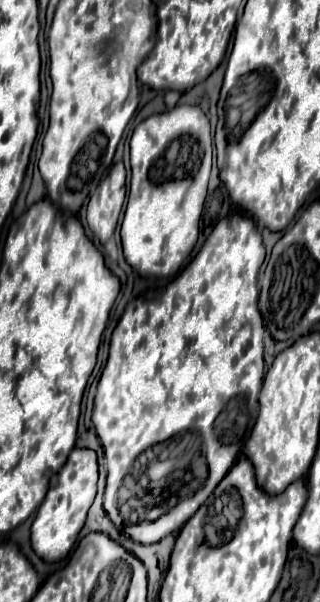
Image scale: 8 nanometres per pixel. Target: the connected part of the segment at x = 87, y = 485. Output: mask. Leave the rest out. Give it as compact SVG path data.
M73 449L67 463L51 479L49 491L47 491L43 503L39 505L33 527L31 527L31 547L41 559L59 561L59 559L67 557L67 553L71 551L71 547L85 523L87 511L93 503L98 477L98 460L95 451Z

